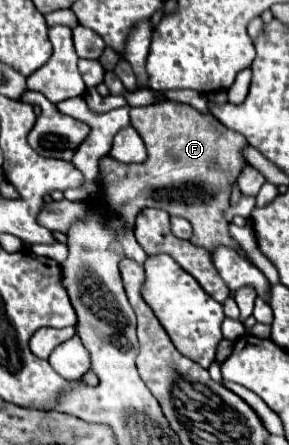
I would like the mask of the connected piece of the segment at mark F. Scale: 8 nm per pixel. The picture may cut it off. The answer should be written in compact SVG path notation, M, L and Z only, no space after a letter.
M174 101L132 107L130 123L146 143L148 161L140 165L122 165L112 157L104 157L100 161L102 195L106 195L102 205L122 215L128 223L132 223L144 207L160 207L170 215L184 217L192 223L194 233L190 241L194 245L208 251L216 245L236 247L228 235L224 209L230 203L232 185L246 165L240 155L246 139L236 131L226 129L210 113L200 113L190 105Z

